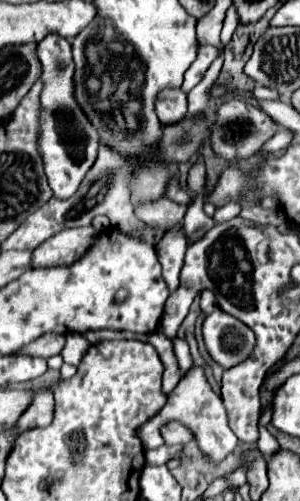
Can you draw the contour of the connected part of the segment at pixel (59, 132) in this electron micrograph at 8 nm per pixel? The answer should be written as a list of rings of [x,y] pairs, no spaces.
[[[46,36],[42,44],[38,44],[38,58],[42,62],[42,82],[46,88],[42,90],[42,132],[38,140],[38,148],[42,152],[42,160],[46,164],[48,184],[54,192],[54,198],[68,200],[80,188],[84,176],[96,160],[98,152],[98,132],[94,126],[82,116],[78,104],[74,104],[74,60],[70,52],[68,40],[58,40],[58,36]]]

